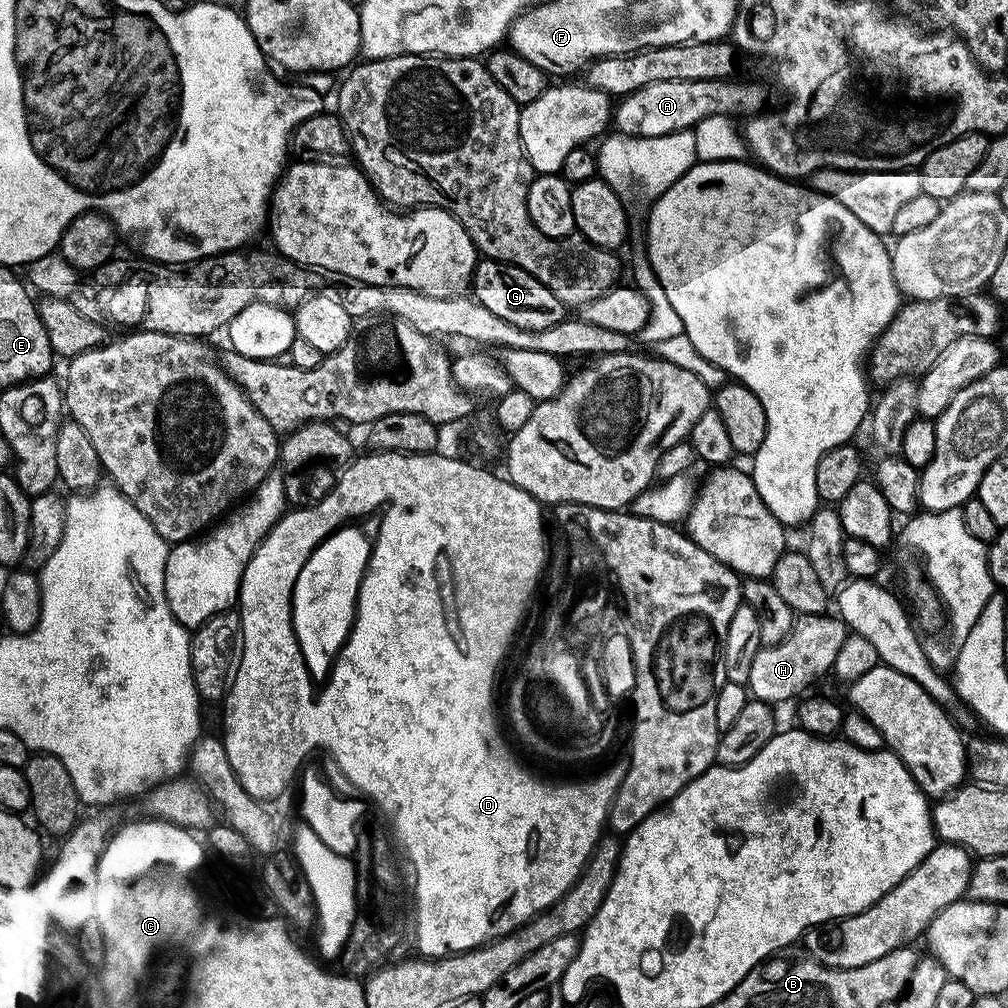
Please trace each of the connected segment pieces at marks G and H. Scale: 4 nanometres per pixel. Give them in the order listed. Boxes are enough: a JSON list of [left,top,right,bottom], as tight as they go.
[[470,258,568,330],[746,615,850,706]]

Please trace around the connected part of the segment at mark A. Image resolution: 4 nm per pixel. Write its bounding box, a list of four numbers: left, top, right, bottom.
[615,78,765,138]

